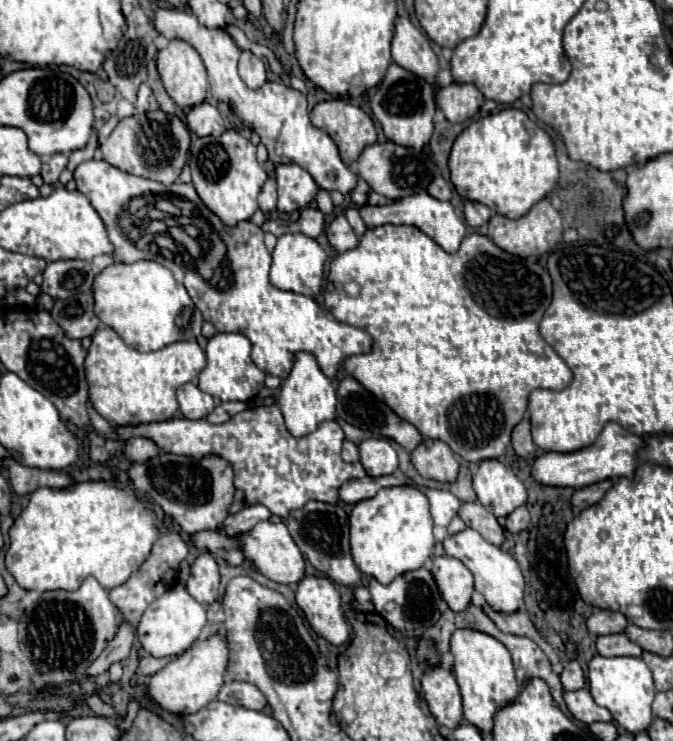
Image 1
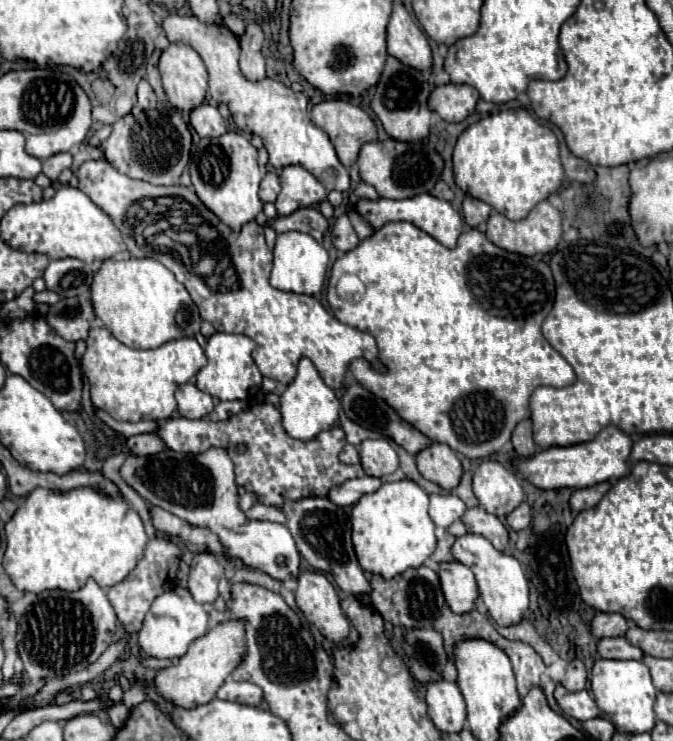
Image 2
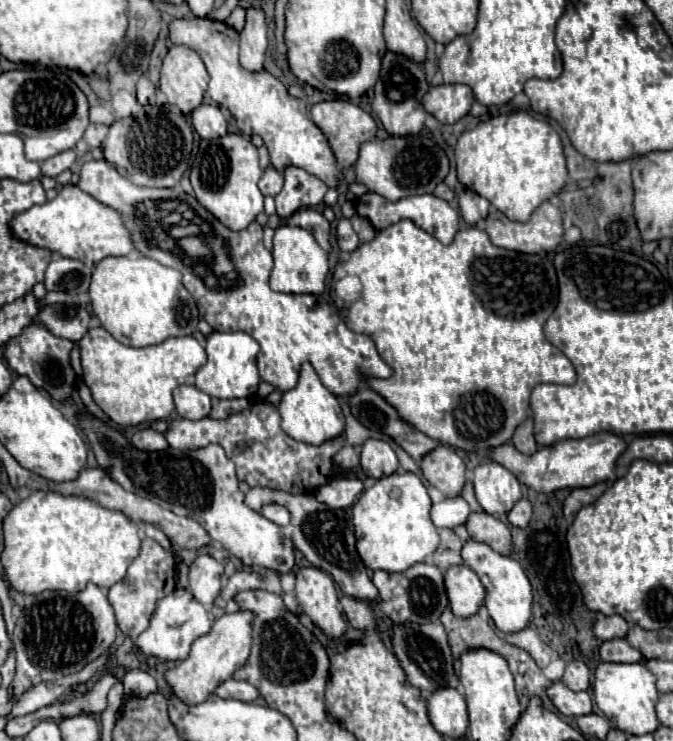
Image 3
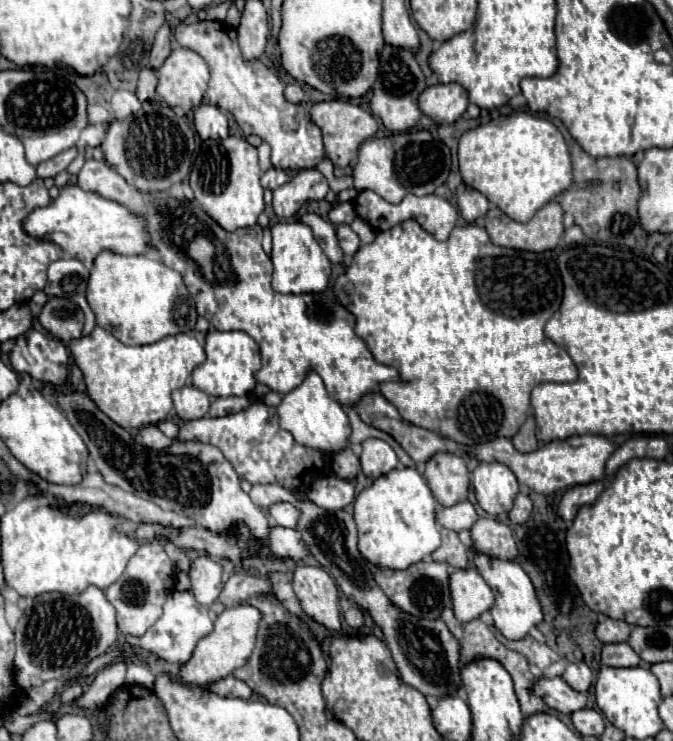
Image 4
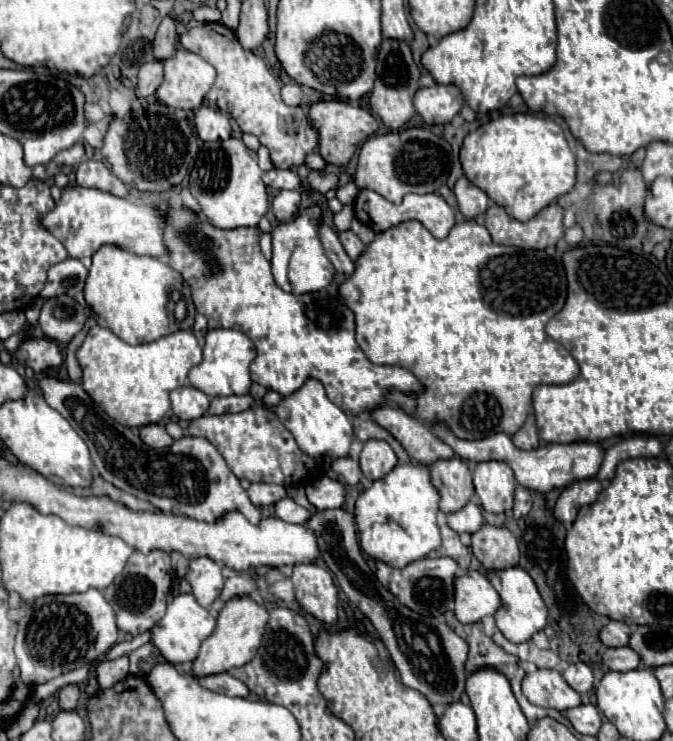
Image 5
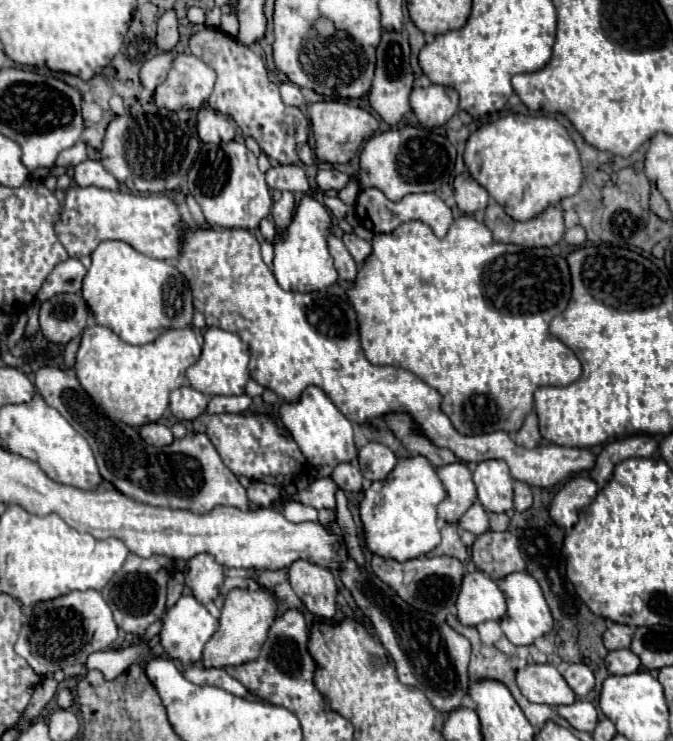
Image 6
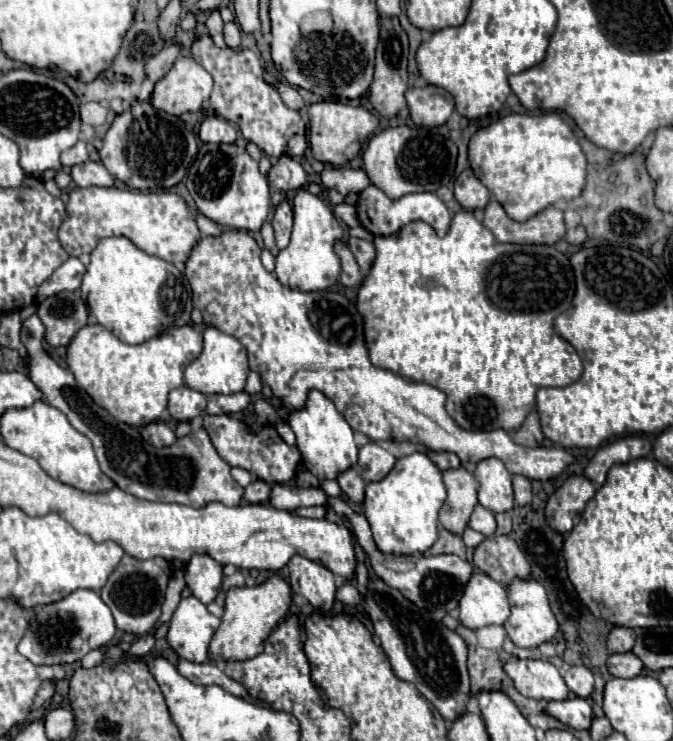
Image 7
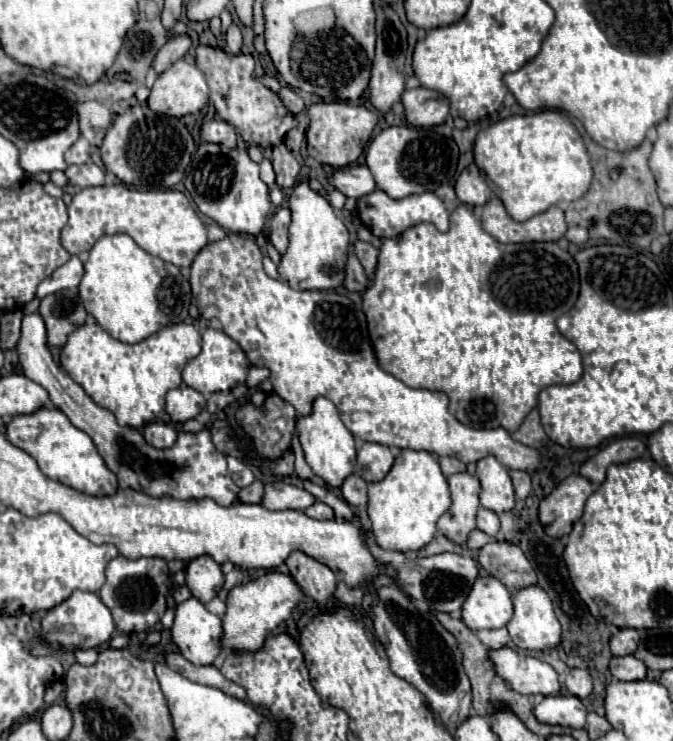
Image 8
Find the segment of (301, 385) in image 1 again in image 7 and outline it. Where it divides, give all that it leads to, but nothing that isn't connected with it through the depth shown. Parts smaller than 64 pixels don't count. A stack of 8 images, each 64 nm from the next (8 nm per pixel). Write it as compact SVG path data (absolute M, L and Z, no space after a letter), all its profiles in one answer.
M312 390L308 394L308 402L304 410L294 410L290 420L288 420L290 428L296 434L298 440L298 450L302 454L302 460L306 464L306 468L320 480L330 478L336 480L338 474L346 472L348 468L352 468L358 460L358 446L354 442L354 434L352 428L348 426L348 422L344 420L344 416L336 410L336 406L318 390Z

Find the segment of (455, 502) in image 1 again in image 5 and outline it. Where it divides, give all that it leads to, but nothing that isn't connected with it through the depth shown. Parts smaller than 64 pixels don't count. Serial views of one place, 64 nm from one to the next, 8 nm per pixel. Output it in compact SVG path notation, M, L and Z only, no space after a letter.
M468 502L460 512L452 512L446 516L448 526L456 532L476 532L482 528L484 524L484 516L482 510L476 502Z

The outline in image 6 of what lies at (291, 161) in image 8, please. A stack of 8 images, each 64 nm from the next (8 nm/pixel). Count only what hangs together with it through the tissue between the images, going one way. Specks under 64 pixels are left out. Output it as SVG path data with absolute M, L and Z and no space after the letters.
M276 164L266 172L266 182L272 190L290 190L306 194L310 190L308 178L298 164Z

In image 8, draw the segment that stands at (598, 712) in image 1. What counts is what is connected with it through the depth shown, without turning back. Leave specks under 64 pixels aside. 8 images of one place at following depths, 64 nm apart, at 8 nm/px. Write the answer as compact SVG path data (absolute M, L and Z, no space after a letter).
M508 646L498 650L488 650L494 672L504 678L504 682L520 694L542 694L552 696L560 692L560 682L556 670L532 656L520 654Z

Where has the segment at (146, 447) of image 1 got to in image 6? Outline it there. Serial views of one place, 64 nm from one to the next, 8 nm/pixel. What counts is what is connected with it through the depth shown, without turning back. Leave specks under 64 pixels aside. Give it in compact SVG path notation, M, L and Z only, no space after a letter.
M160 422L142 426L142 428L140 428L140 436L142 436L148 444L158 446L158 448L160 448L160 446L168 446L168 444L172 444L172 440L174 440L170 428L168 428L166 424L160 424Z

